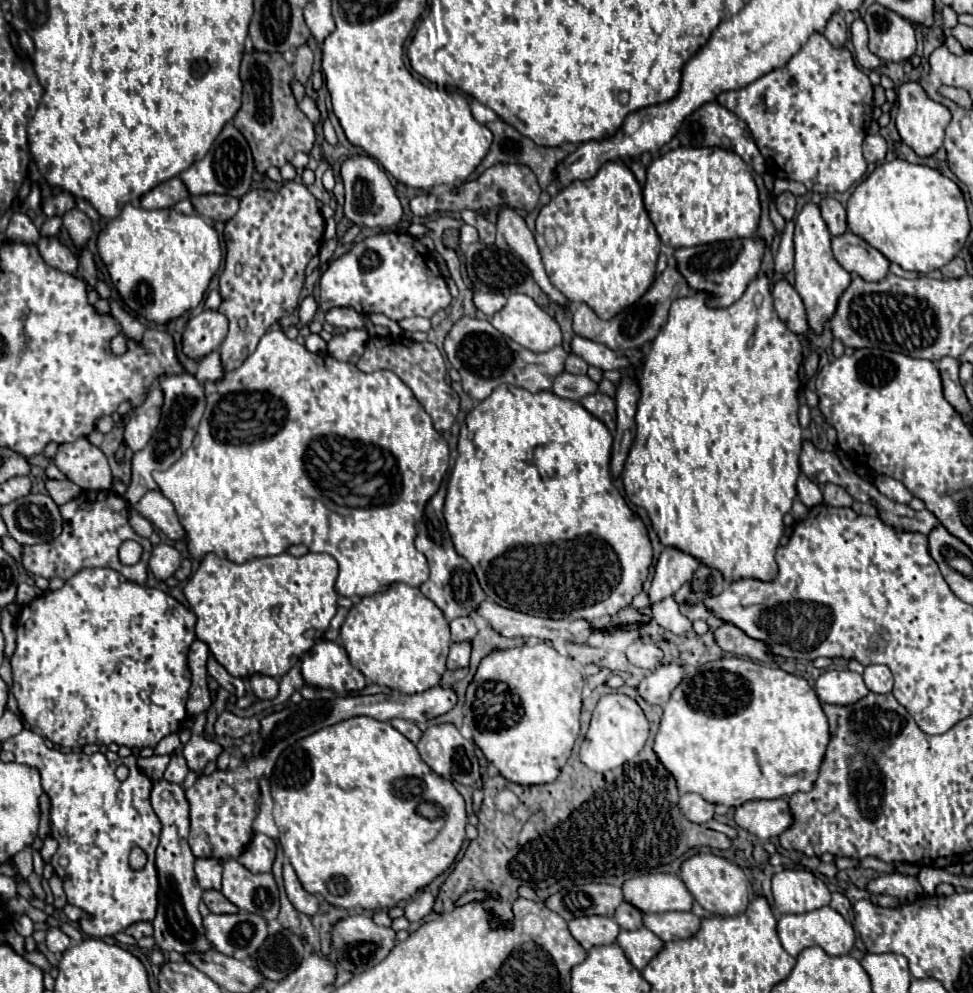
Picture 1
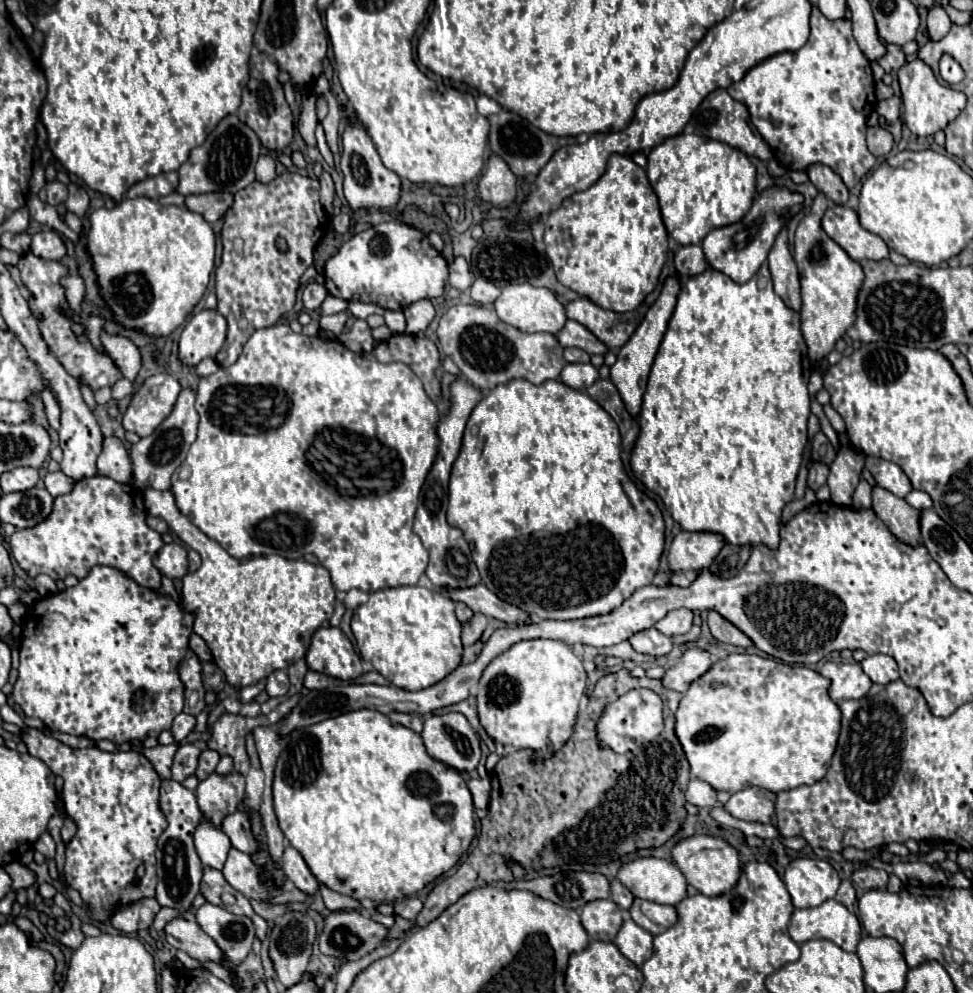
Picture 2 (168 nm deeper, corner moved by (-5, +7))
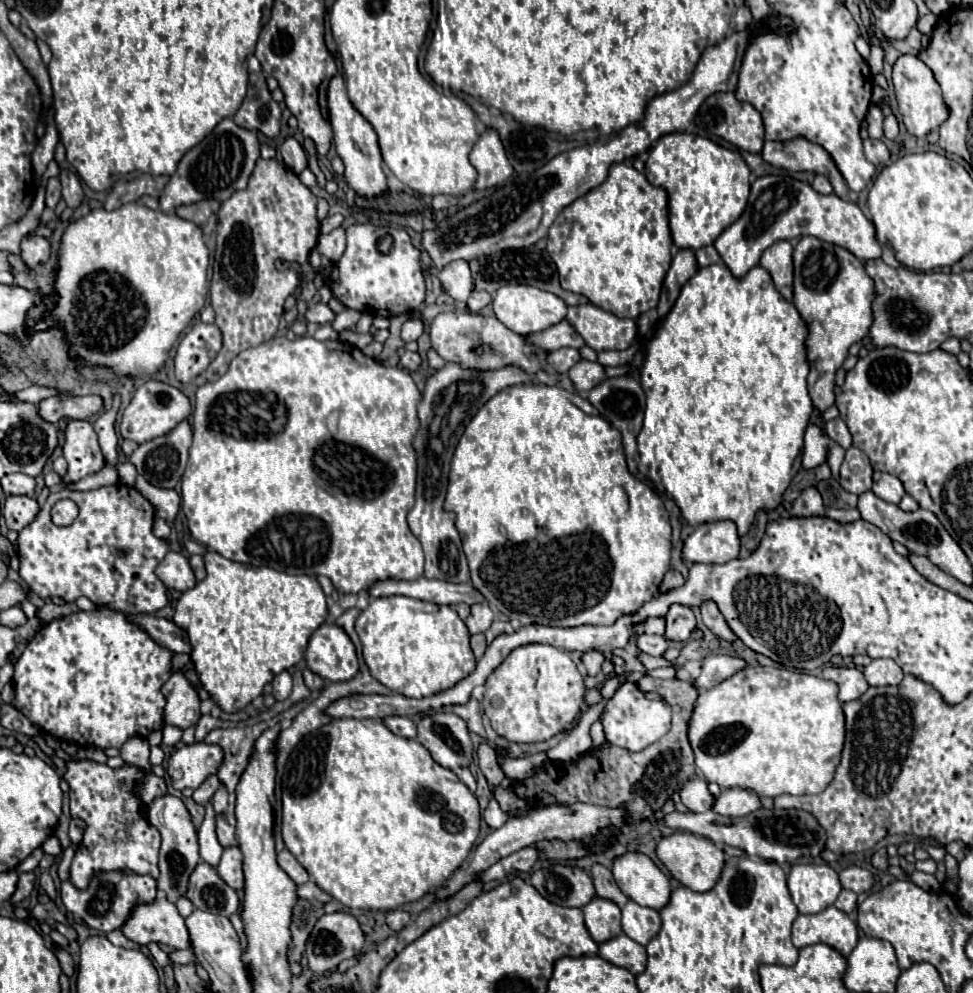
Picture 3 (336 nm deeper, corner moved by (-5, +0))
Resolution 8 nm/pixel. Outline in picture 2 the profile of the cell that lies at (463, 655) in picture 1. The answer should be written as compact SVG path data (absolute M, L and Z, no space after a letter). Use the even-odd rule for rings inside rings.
M473 614L471 620L463 624L463 644L471 646L475 640L479 640L487 624L489 624L489 618L485 614Z

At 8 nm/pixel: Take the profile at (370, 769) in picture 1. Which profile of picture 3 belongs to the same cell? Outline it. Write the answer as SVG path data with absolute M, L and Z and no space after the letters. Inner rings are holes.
M333 719L327 725L319 727L317 731L305 735L301 743L291 751L289 761L285 765L283 781L281 781L281 801L283 801L283 825L281 835L285 847L293 851L297 861L309 871L311 879L327 891L333 899L341 901L349 909L377 909L377 911L391 911L405 903L419 901L427 891L441 887L467 859L469 851L473 849L477 835L479 835L479 803L475 795L459 781L459 777L451 771L435 763L429 751L415 739L405 739L393 735L383 721L375 719Z

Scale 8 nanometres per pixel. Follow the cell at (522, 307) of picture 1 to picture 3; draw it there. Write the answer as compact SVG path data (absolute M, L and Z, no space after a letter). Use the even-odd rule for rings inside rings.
M531 285L501 287L495 293L491 305L493 305L495 317L505 327L509 327L513 333L519 333L519 335L531 335L537 331L545 331L551 325L557 325L559 321L563 321L567 315L567 305L563 303L563 299L559 299L557 295L553 295L549 291L541 291L537 287L531 287Z

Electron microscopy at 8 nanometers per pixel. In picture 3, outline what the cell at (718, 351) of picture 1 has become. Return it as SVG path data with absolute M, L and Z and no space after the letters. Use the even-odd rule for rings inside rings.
M715 263L699 269L681 289L679 299L675 301L671 313L657 323L655 335L645 345L645 361L641 367L641 387L647 397L645 421L643 429L637 437L639 445L639 471L651 479L657 487L661 487L679 507L681 517L687 525L699 527L707 521L733 521L737 525L739 537L743 537L755 521L757 511L775 511L781 505L783 493L787 491L791 479L801 469L801 453L803 453L803 435L809 425L809 415L813 411L811 397L807 393L807 373L809 363L805 357L805 337L807 327L799 317L795 305L785 301L771 281L771 275L763 267L753 267L743 279L735 279L731 271L723 263Z

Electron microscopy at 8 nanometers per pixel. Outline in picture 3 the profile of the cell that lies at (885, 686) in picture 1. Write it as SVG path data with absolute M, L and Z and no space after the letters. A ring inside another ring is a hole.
M873 659L865 669L863 675L869 685L885 687L885 685L899 685L903 679L901 667L893 659Z

